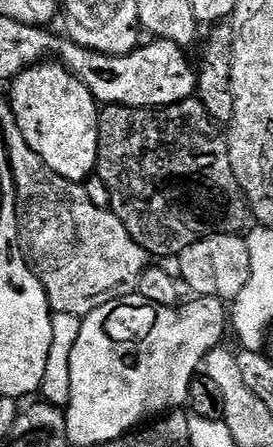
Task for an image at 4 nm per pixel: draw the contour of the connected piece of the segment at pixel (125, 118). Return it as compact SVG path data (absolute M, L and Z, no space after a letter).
M196 97L185 99L170 107L115 107L109 105L100 112L99 126L101 128L101 140L99 141L95 175L101 178L104 185L110 190L110 208L113 214L119 217L119 221L123 221L127 233L131 233L131 237L142 249L149 252L150 256L173 255L173 257L177 257L182 251L207 237L236 235L244 232L250 226L251 208L245 197L245 190L241 187L241 182L235 177L235 169L231 169L231 157L229 156L226 136L223 134L222 128L213 122L213 118L209 116L200 99Z

